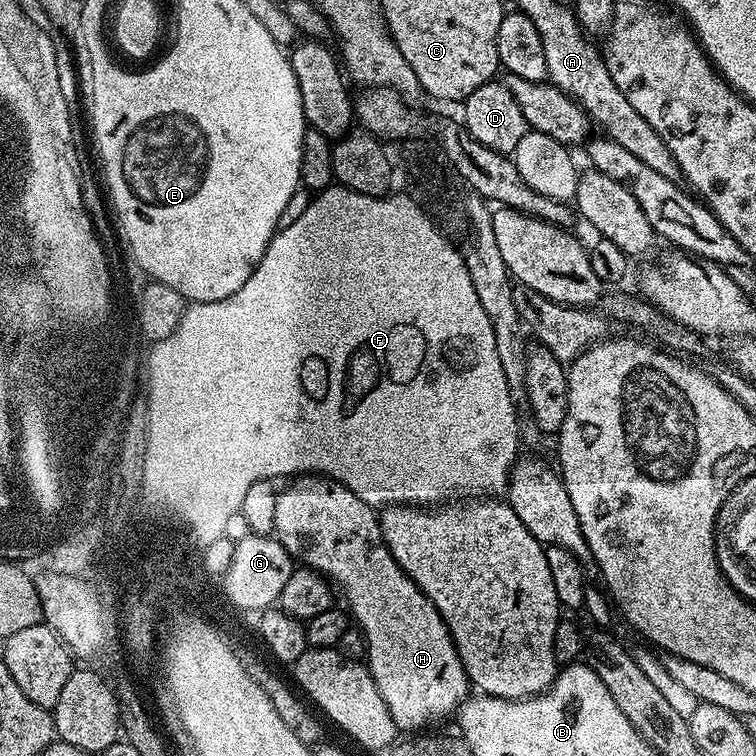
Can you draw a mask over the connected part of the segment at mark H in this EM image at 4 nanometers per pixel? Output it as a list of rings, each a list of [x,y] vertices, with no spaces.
[[[304,474],[289,484],[292,485],[285,492],[283,489],[276,498],[274,535],[291,554],[293,561],[320,573],[335,585],[339,595],[340,592],[344,595],[343,603],[364,637],[368,672],[374,678],[374,686],[378,686],[378,694],[382,694],[382,702],[386,702],[386,710],[390,710],[390,718],[397,729],[424,730],[427,724],[436,724],[451,712],[453,715],[470,695],[468,675],[458,658],[450,630],[438,614],[434,602],[426,598],[422,589],[404,573],[402,566],[398,566],[390,554],[382,538],[377,509],[327,476]]]

